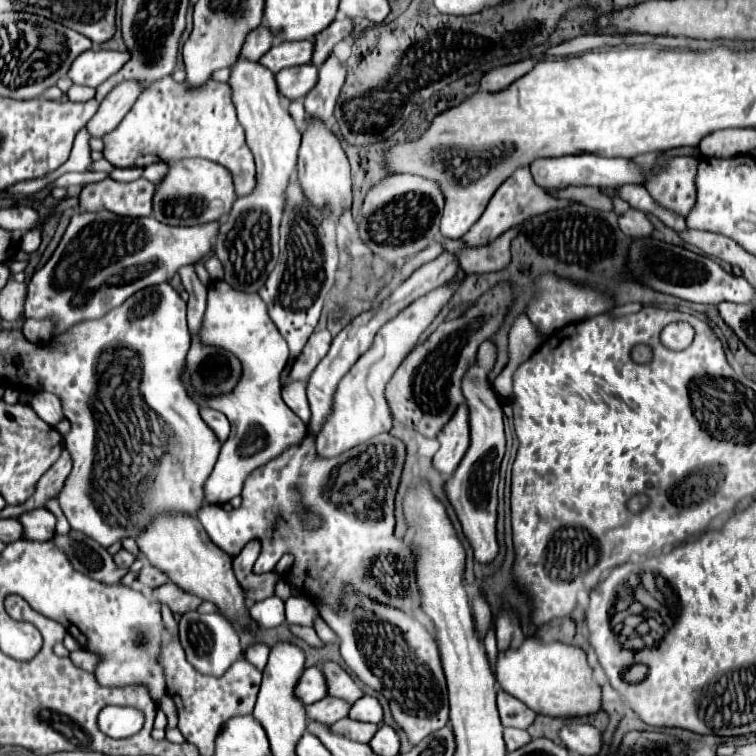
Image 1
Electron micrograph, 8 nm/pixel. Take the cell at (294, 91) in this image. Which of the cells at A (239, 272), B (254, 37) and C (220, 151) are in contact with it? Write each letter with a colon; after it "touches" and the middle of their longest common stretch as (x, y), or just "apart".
A: touches (277, 88)
B: apart
C: apart

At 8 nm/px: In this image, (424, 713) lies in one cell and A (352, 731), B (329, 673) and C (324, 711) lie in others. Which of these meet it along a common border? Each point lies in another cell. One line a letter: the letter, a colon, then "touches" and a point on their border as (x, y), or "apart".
A: apart
B: touches (354, 677)
C: apart

